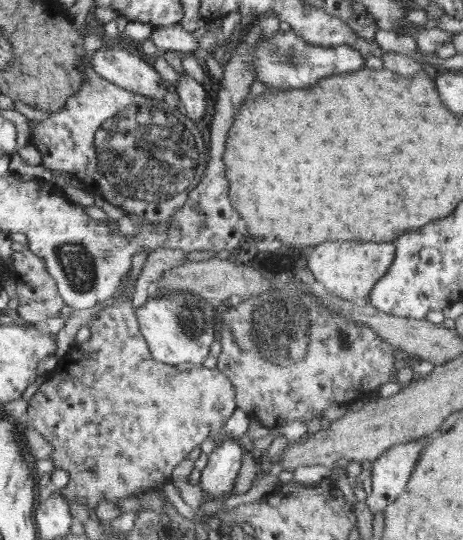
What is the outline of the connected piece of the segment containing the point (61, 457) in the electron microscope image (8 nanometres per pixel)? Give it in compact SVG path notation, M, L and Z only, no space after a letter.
M144 252L134 256L134 264L121 293L106 309L102 309L88 325L91 337L74 348L61 359L52 372L38 387L28 412L22 421L23 428L32 426L43 434L54 450L51 458L54 470L67 476L68 484L58 486L52 482L53 493L64 494L68 502L81 502L90 514L96 512L102 500L116 502L145 490L160 490L172 479L174 468L188 458L192 450L202 446L202 442L222 430L234 414L237 405L237 388L219 368L202 366L182 371L153 357L149 343L141 333L134 311L132 290L136 290L136 280L148 256Z

